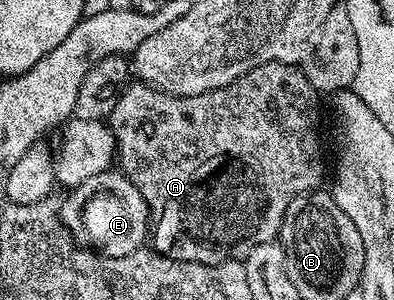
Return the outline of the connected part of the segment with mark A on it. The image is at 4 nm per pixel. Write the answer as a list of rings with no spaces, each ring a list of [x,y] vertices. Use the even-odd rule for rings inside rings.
[[[266,62],[225,84],[216,90],[193,96],[179,96],[165,94],[162,90],[146,84],[128,85],[122,91],[113,108],[109,119],[109,127],[115,138],[115,153],[117,166],[141,192],[141,196],[148,202],[148,208],[153,215],[153,233],[150,235],[150,245],[158,254],[169,256],[173,260],[182,262],[196,262],[206,266],[216,266],[222,262],[237,262],[246,259],[257,244],[274,242],[279,237],[279,229],[285,220],[285,208],[299,194],[309,194],[320,185],[323,178],[323,146],[319,143],[319,101],[320,95],[309,84],[299,66],[290,66],[280,62]]]

